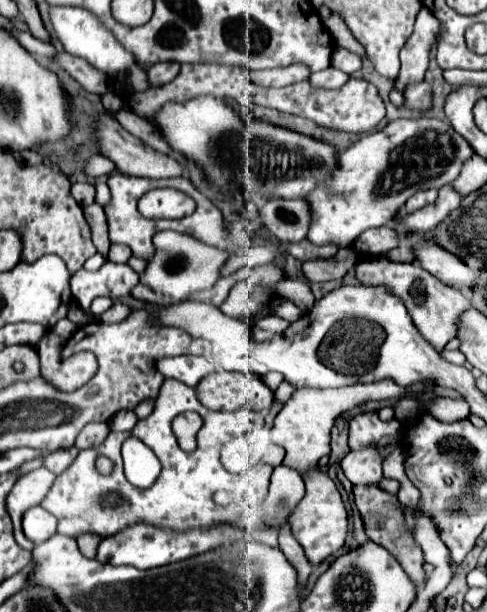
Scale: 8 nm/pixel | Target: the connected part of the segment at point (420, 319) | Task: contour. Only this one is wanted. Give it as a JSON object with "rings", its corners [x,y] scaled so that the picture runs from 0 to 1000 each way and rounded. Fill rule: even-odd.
{"rings":[[[752,420],[727,433],[731,456],[747,466],[797,466],[809,482],[817,482],[846,515],[850,531],[867,544],[867,551],[895,567],[895,574],[908,574],[908,567],[936,551],[936,518],[965,505],[965,492],[949,482],[949,475],[936,475],[936,469],[920,469],[916,462],[903,462],[891,449],[879,449],[858,430],[813,430],[789,420]]]}

